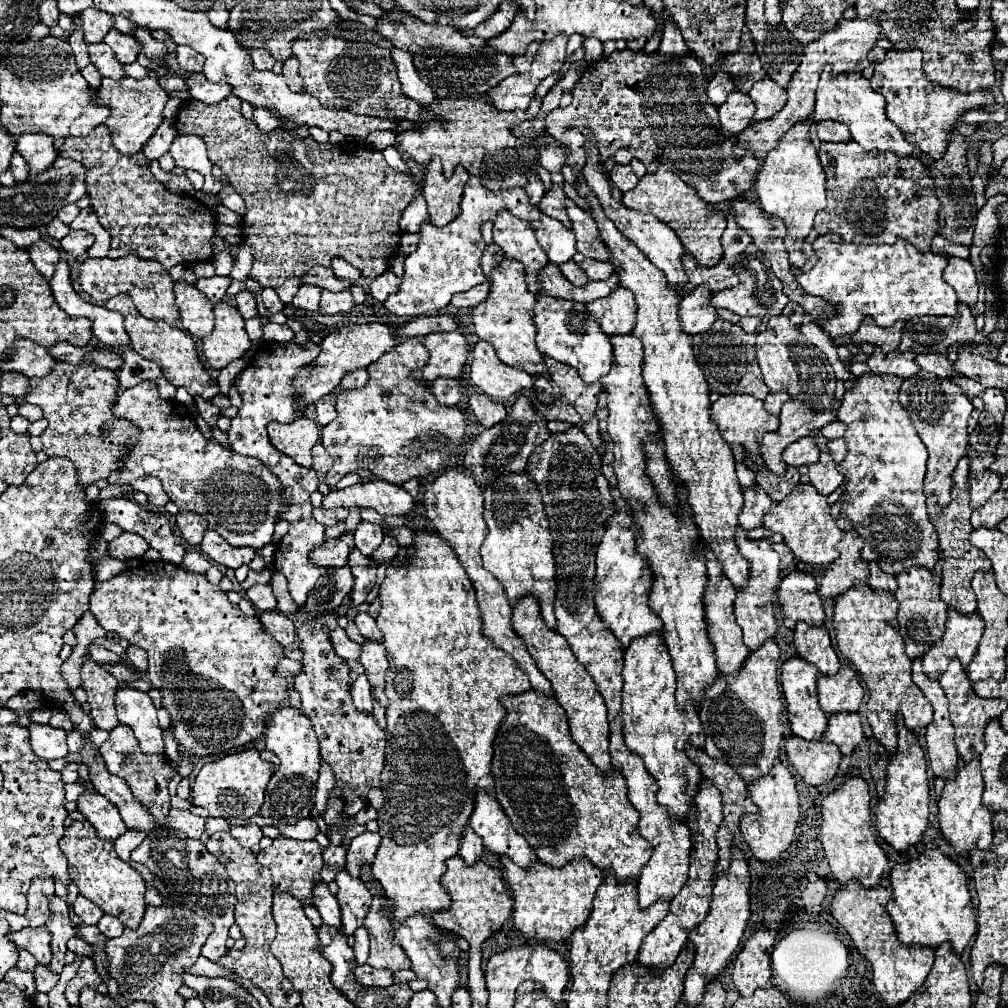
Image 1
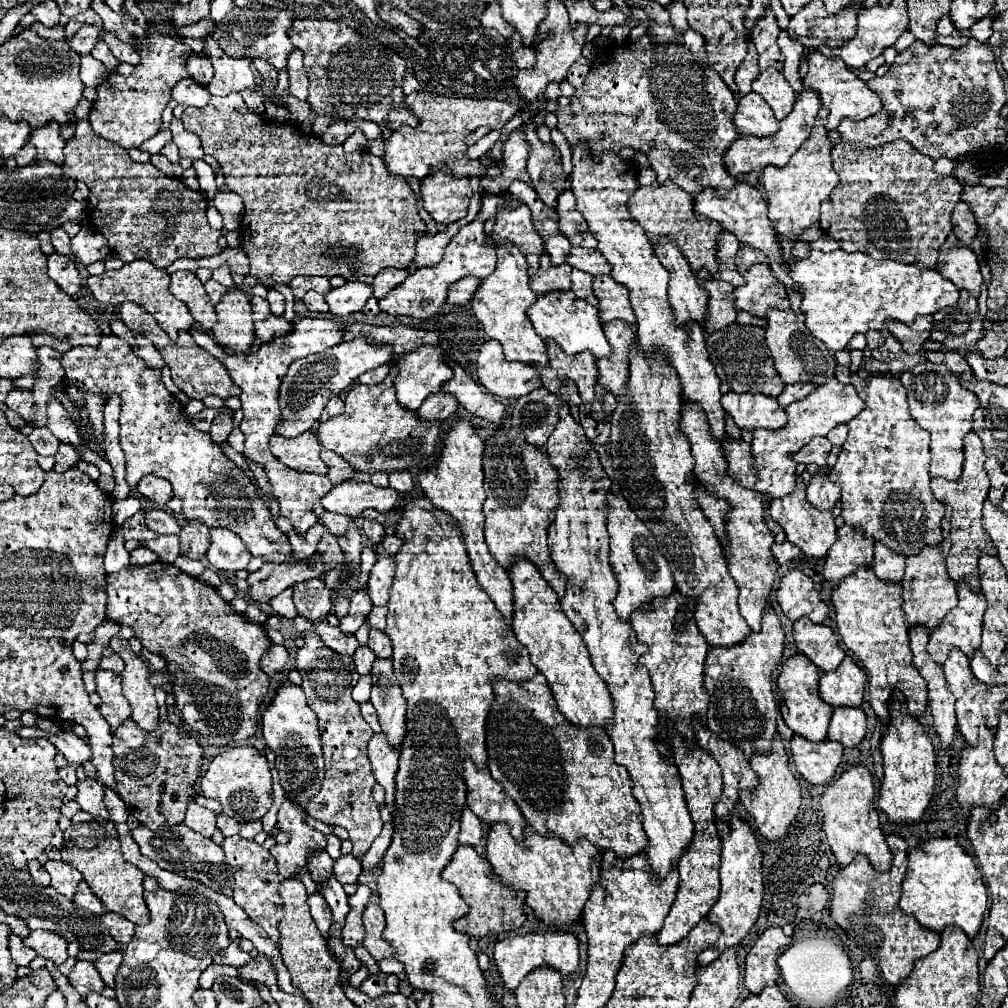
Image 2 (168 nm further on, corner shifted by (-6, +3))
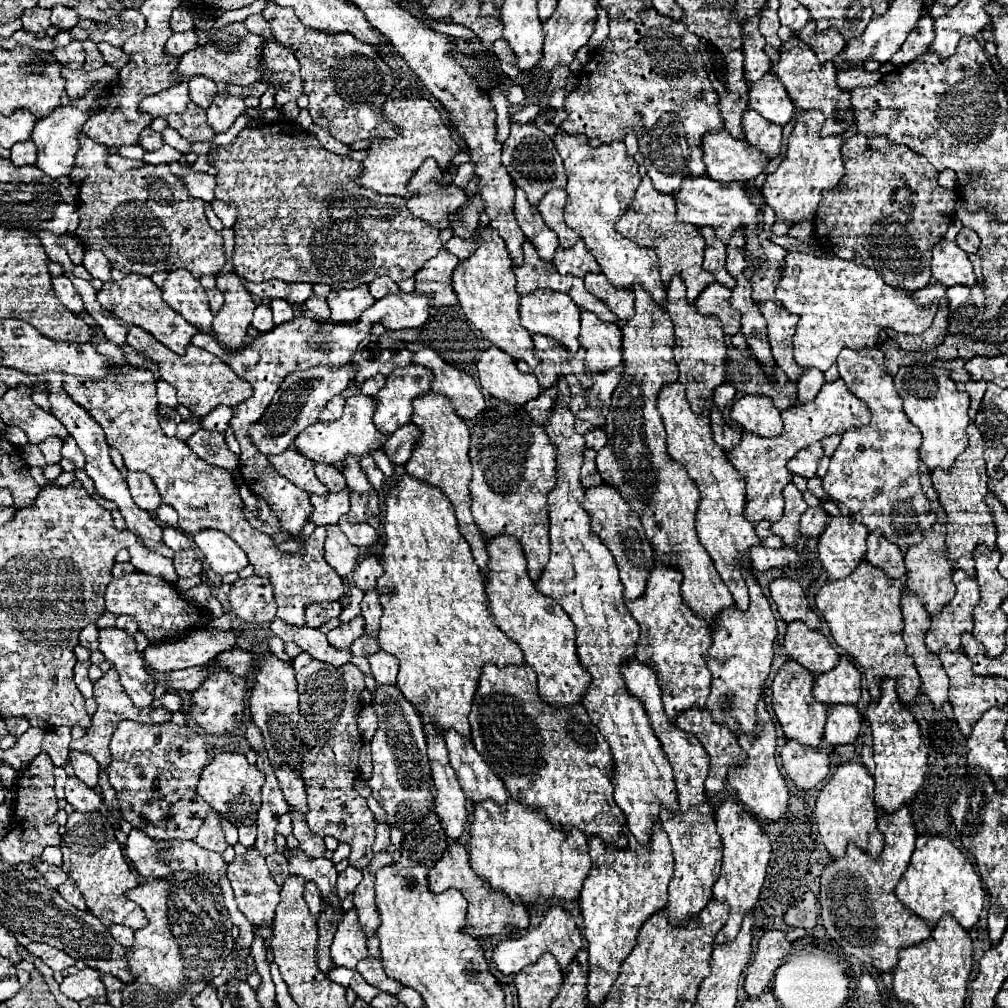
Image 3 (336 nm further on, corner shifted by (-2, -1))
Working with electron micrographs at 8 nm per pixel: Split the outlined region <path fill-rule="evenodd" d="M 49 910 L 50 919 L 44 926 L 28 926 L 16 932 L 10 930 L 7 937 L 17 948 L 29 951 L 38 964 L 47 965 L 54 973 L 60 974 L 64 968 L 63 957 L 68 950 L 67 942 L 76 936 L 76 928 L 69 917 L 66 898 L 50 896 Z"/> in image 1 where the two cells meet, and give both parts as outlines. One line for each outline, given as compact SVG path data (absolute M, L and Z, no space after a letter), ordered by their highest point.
M50 896L49 910L50 919L44 924L52 936L52 962L48 967L54 973L60 974L64 968L63 957L68 950L67 942L76 936L76 928L69 917L69 903L66 898Z
M39 926L32 928L25 927L19 931L12 931L7 935L8 939L15 943L17 948L22 948L37 960L37 963L42 965L50 965L52 962L52 947L51 932L47 930L46 926Z

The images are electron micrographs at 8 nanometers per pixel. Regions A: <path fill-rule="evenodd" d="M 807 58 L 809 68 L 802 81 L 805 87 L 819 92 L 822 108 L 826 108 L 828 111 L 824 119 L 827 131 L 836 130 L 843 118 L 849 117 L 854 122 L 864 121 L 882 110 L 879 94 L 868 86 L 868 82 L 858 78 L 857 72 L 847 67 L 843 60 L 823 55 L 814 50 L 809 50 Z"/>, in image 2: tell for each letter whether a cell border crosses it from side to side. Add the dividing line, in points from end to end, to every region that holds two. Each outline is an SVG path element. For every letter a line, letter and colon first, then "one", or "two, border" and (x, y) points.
A: one

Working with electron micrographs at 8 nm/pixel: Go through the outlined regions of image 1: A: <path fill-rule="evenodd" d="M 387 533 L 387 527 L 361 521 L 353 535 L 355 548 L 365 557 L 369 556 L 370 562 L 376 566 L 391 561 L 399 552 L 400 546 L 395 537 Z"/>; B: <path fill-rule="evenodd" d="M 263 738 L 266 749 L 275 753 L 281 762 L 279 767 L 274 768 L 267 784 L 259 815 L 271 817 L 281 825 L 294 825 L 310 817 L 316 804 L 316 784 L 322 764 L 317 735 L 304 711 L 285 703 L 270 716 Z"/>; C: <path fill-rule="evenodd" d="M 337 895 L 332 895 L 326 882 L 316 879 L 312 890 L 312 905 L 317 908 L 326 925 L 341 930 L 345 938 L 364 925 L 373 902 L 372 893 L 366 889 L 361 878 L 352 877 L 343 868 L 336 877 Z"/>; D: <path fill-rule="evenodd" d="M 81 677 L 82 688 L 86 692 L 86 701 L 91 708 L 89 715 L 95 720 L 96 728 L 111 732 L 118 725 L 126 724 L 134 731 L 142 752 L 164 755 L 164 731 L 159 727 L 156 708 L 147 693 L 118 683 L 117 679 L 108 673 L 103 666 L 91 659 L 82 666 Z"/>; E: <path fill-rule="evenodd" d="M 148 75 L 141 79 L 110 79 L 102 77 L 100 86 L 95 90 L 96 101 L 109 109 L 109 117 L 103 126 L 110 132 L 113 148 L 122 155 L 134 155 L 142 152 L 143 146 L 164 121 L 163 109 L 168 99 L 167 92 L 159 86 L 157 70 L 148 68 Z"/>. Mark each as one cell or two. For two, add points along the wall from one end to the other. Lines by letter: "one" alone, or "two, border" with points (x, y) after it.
A: two, border (384, 527), (382, 541), (368, 555)
B: one
C: two, border (335, 895), (341, 920), (340, 929)
D: two, border (119, 683), (113, 696), (113, 705), (119, 724)
E: one

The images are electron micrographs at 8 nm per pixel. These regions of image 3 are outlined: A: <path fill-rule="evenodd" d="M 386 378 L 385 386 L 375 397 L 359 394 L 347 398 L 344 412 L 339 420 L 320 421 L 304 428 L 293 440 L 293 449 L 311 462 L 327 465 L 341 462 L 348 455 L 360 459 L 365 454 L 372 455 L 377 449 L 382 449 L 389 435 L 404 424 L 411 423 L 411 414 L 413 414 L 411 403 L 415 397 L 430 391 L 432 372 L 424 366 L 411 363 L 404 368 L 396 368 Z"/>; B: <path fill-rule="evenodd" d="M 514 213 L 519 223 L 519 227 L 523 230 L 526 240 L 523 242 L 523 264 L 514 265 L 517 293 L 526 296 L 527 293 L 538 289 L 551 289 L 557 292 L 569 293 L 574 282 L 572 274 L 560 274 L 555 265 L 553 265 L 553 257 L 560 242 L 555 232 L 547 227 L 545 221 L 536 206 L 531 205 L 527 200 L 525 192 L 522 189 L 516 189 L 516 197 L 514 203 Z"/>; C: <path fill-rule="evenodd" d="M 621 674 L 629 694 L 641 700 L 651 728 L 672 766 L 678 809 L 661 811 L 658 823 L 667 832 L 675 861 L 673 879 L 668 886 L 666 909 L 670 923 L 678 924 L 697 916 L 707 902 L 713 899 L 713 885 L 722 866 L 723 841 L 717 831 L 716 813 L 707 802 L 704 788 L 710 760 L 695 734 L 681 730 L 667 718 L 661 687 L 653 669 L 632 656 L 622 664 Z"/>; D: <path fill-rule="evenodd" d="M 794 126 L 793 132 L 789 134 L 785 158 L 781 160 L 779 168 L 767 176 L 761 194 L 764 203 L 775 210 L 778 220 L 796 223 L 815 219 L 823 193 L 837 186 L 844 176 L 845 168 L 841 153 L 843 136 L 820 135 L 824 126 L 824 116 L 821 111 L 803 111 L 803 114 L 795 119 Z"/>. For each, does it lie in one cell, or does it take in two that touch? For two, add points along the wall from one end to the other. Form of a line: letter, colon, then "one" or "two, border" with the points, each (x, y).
A: two, border (374, 397), (375, 407), (372, 415), (374, 425), (388, 435)
B: two, border (526, 239), (531, 242), (540, 257), (552, 261)
C: one
D: one

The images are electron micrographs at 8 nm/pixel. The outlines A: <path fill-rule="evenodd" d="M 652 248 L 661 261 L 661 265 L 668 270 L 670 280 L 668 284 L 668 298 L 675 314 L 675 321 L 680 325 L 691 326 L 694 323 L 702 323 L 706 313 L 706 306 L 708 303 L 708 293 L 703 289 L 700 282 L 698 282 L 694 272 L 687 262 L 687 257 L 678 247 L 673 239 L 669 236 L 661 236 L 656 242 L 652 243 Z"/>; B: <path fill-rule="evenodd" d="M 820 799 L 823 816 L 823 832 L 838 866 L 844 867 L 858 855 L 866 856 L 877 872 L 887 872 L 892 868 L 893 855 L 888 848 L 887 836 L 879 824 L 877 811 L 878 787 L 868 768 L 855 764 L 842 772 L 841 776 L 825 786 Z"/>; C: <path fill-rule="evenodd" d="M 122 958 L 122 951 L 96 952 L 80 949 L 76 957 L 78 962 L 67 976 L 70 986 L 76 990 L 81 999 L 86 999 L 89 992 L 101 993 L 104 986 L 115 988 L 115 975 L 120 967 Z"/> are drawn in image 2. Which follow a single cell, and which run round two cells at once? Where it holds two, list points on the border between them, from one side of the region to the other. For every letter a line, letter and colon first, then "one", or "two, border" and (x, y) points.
A: one
B: one
C: two, border (78, 960), (81, 958), (90, 961), (106, 985)

